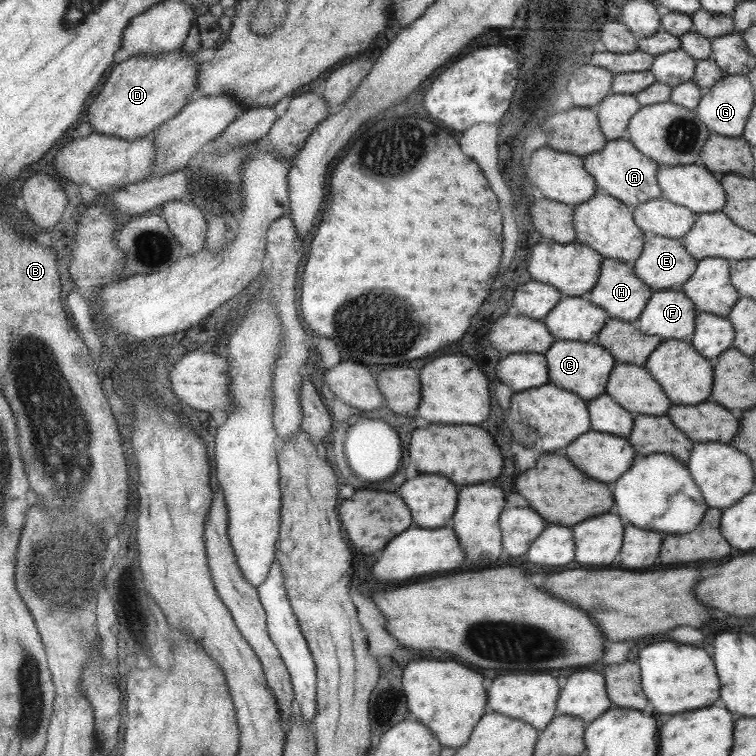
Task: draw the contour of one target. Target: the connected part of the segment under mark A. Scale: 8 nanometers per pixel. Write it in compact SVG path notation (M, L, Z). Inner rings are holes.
M626 137L607 141L599 152L583 158L583 166L593 177L598 191L616 198L629 208L635 208L647 200L662 196L656 181L656 172L660 165L643 156Z

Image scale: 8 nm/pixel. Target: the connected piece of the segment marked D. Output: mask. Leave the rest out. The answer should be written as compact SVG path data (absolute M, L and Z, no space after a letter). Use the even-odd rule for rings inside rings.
M183 49L171 52L160 52L152 55L135 55L127 60L118 62L109 72L103 88L87 106L87 122L92 126L95 134L123 138L124 140L137 140L147 133L154 131L166 120L173 118L183 106L197 96L198 68L197 59L187 55Z

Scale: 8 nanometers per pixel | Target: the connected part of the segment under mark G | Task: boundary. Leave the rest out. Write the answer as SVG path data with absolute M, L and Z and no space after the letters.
M725 75L711 88L704 90L696 107L699 120L710 130L723 137L742 137L745 123L754 106L754 91L746 76Z

